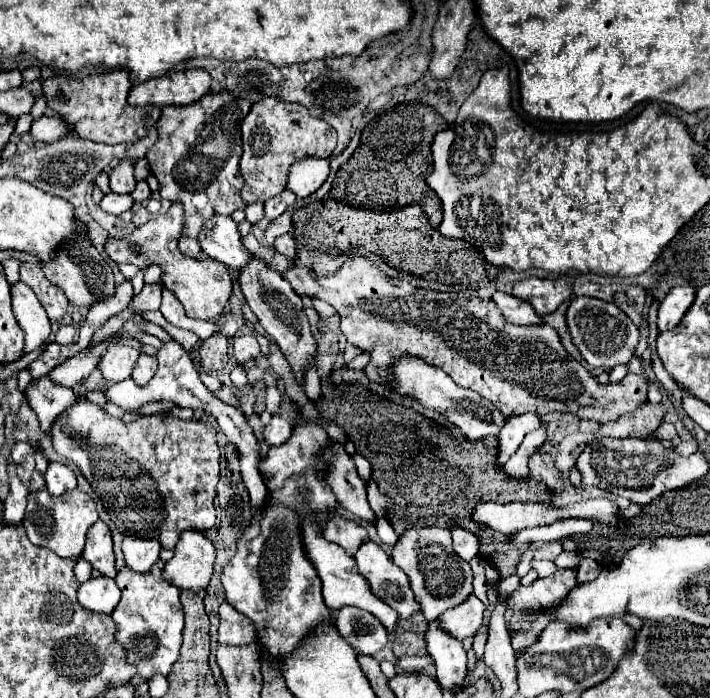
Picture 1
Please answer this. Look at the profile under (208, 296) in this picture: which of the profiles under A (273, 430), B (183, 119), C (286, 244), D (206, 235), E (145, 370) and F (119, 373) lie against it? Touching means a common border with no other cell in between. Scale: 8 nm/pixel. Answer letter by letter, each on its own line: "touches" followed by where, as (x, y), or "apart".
A: apart
B: touches (181, 234)
C: apart
D: touches (217, 261)
E: apart
F: apart

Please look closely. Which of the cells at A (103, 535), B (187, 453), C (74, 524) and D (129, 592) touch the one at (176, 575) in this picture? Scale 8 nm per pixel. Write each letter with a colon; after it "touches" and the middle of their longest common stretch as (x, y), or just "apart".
A: apart
B: touches (186, 530)
C: apart
D: touches (166, 580)

